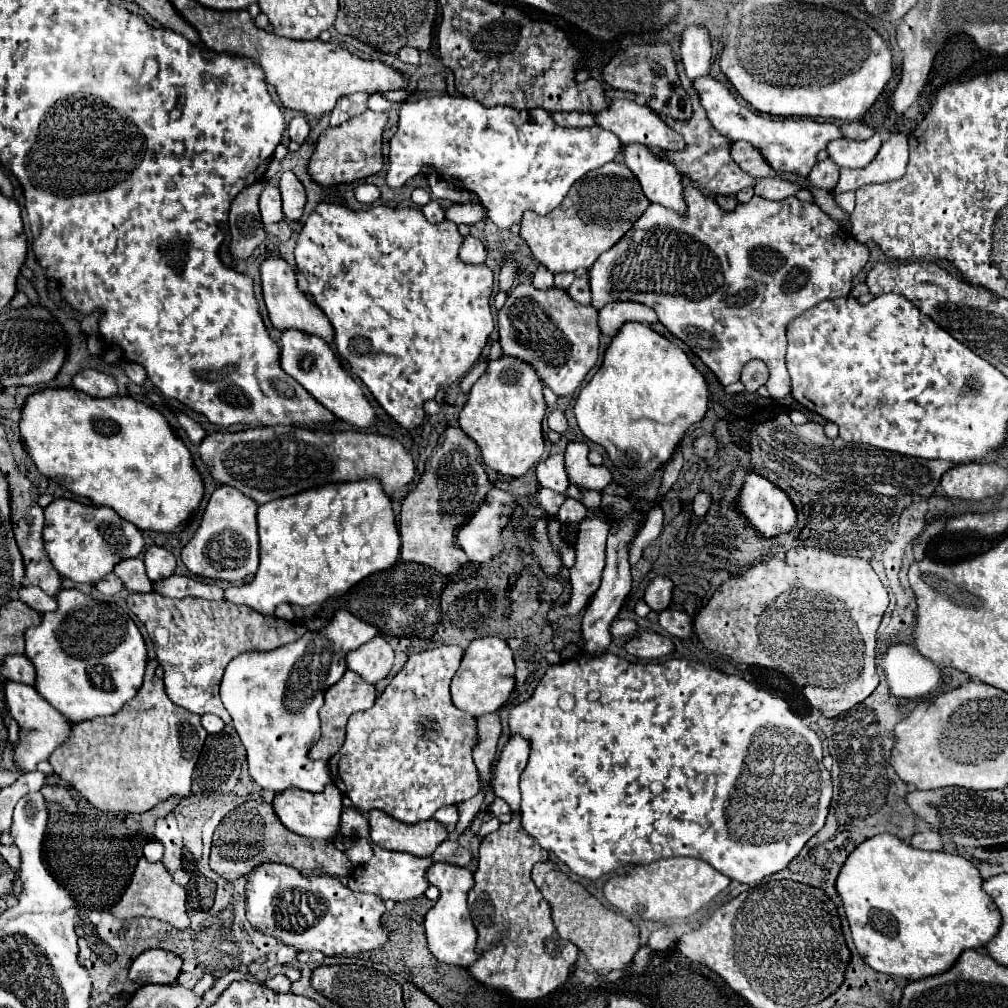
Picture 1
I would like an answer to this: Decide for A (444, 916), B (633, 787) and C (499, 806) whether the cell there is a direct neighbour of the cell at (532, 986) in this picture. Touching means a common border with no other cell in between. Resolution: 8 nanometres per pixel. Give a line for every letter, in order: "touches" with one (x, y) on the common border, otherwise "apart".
A: touches (473, 922)
B: touches (532, 836)
C: touches (509, 820)

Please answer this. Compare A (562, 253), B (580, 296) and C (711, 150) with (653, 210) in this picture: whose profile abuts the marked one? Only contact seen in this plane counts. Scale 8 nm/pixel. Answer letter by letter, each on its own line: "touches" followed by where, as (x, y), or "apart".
A: touches (620, 237)
B: touches (589, 289)
C: touches (702, 189)

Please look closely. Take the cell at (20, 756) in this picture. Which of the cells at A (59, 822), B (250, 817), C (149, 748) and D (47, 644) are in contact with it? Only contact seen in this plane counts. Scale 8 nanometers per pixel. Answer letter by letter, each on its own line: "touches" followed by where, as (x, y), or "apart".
A: apart
B: apart
C: touches (63, 744)
D: touches (52, 705)

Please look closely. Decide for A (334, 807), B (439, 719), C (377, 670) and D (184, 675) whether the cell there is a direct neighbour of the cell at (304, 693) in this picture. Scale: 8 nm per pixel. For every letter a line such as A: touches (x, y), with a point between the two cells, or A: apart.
A: touches (304, 790)
B: touches (329, 772)
C: touches (356, 648)
D: touches (238, 655)

